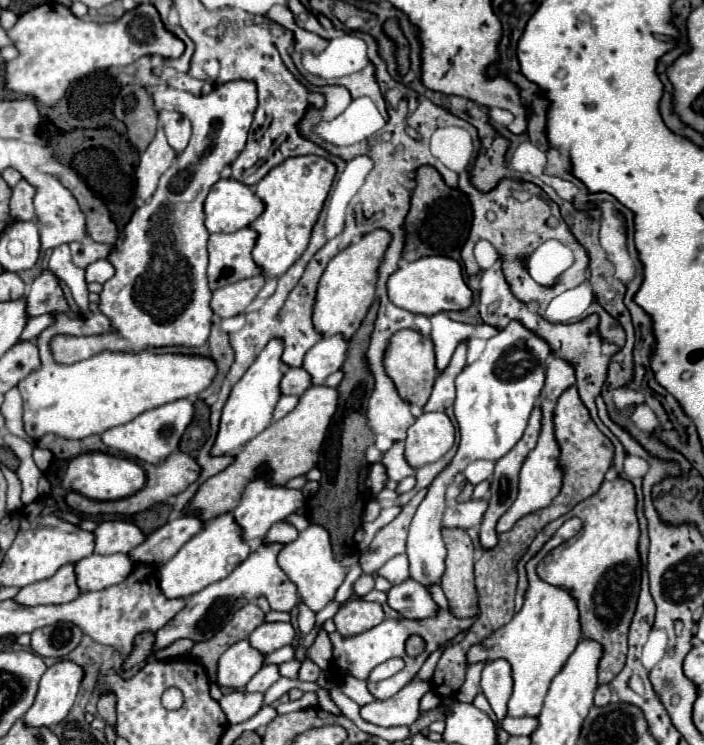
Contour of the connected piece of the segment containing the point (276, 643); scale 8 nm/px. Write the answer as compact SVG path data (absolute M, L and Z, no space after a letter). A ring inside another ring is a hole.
M275 622L275 624L261 624L255 632L249 634L249 644L257 648L261 654L271 654L283 646L293 644L295 630L289 622Z

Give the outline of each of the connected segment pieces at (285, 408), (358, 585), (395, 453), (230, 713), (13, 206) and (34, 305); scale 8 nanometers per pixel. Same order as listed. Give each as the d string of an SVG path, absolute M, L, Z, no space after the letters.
M281 396L279 402L277 402L277 406L275 406L273 420L279 420L279 418L283 418L285 414L289 414L289 412L297 406L297 402L299 402L297 396Z
M362 574L354 584L353 591L357 596L362 597L374 588L374 583L371 575Z
M395 442L395 444L387 450L382 458L382 463L386 467L389 476L393 476L395 480L403 480L405 476L411 476L415 474L413 468L407 468L407 462L405 462L405 443Z
M229 692L219 700L229 724L239 724L253 718L263 708L263 694L259 692Z
M21 180L11 194L11 202L9 202L9 214L13 220L21 220L21 222L29 222L35 218L35 208L33 208L33 196L35 196L35 188L31 188L31 184L27 184L25 180Z
M43 270L43 274L33 282L33 286L25 298L25 304L27 304L25 310L27 310L29 318L47 314L51 308L59 308L61 312L67 312L69 316L77 316L65 304L63 292L59 288L59 280L49 270Z

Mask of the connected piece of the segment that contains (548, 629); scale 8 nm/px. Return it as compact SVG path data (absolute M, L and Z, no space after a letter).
M569 518L555 534L545 542L545 546L525 564L527 570L527 590L523 608L513 616L513 620L491 636L483 638L481 642L473 644L467 652L467 664L475 662L493 662L497 658L505 658L511 664L511 678L513 678L513 694L507 702L507 716L537 716L543 706L543 698L549 690L551 680L561 672L567 658L573 654L575 646L579 644L579 610L575 608L575 600L567 596L567 592L559 592L559 588L551 588L551 584L543 584L539 576L535 576L535 564L547 556L547 552L559 546L563 540L575 536L581 528L579 518Z

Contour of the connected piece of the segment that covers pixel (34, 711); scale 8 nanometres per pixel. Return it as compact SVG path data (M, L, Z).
M69 660L57 662L45 670L35 704L23 716L29 728L51 728L59 724L71 710L79 684L83 678L83 668L71 664Z

